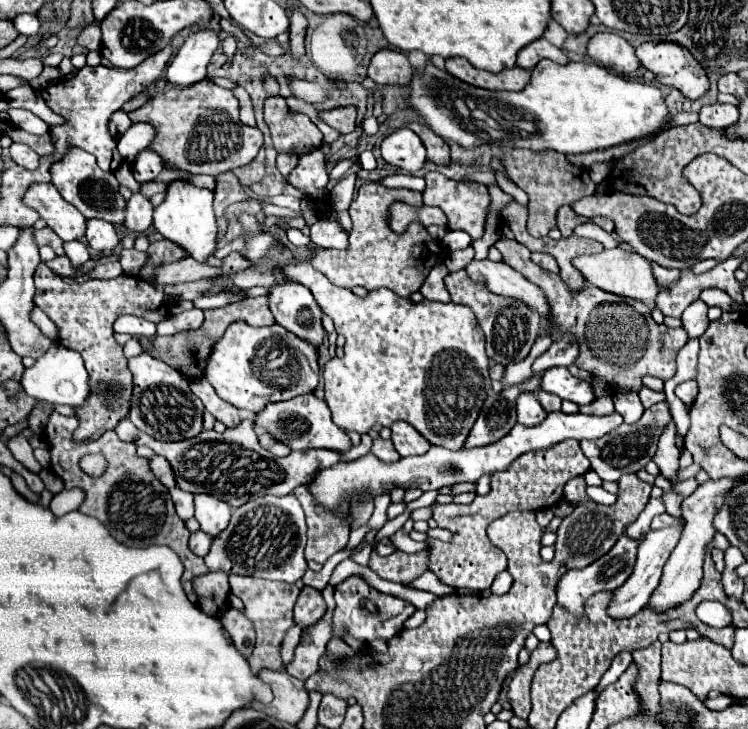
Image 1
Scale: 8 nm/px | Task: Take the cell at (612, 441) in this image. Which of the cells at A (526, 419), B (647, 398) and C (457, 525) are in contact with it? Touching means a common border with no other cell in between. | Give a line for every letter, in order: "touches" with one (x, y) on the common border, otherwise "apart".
A: apart
B: touches (654, 404)
C: touches (583, 453)

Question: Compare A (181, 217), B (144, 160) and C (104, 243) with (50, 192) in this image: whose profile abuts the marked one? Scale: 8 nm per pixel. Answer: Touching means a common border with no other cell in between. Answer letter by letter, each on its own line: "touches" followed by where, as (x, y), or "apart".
A: apart
B: apart
C: touches (85, 229)

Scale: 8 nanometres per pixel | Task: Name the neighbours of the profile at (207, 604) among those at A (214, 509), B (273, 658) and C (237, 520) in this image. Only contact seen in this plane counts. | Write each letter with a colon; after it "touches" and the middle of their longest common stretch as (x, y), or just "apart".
A: apart
B: touches (229, 585)
C: touches (222, 571)

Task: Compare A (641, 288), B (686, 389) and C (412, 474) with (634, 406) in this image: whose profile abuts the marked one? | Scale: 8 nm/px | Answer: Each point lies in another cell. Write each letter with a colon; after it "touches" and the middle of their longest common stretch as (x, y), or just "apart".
A: apart
B: apart
C: touches (620, 414)

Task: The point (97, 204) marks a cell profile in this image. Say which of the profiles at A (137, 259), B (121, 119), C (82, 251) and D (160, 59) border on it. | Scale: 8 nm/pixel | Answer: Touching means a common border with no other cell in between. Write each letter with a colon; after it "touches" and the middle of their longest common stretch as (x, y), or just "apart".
A: apart
B: apart
C: apart
D: touches (91, 154)

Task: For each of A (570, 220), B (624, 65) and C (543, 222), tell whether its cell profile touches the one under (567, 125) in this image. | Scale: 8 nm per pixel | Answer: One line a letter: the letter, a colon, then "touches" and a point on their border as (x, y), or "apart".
A: apart
B: touches (608, 68)
C: touches (534, 150)

